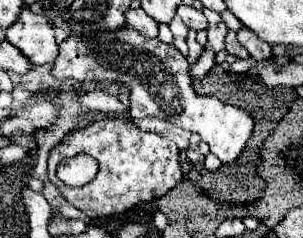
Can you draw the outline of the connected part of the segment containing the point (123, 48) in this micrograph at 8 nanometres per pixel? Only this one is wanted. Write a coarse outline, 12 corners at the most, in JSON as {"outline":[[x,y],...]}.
{"outline":[[130,27],[60,43],[52,77],[128,87],[134,119],[198,133],[224,165],[246,111],[194,93],[174,45]]}

